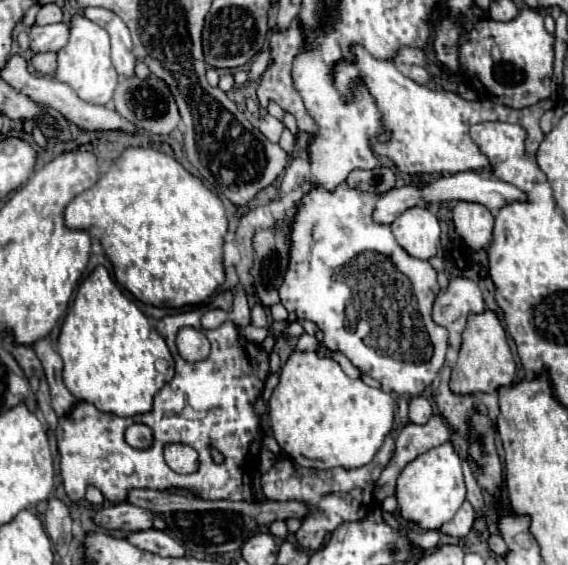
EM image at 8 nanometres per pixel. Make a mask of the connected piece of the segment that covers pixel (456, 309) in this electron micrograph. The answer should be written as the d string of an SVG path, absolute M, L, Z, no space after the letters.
M455 277L449 281L447 291L439 293L433 305L433 321L449 331L449 343L455 351L461 345L461 333L467 327L469 315L485 311L481 289L475 281Z

